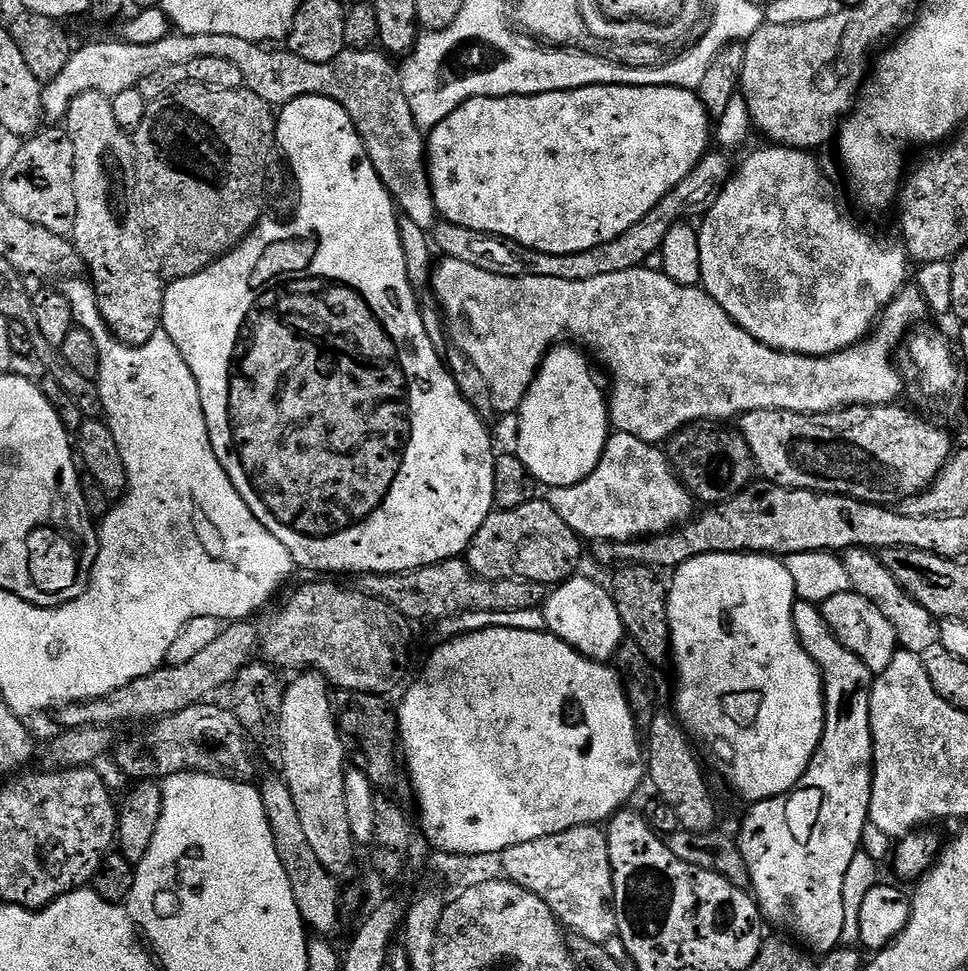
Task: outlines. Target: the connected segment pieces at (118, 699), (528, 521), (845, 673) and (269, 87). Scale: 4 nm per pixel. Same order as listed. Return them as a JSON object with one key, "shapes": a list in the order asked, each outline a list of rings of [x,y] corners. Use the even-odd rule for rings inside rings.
{"shapes":[[[[232,622],[227,625],[190,662],[168,664],[155,668],[150,674],[114,690],[108,696],[99,696],[93,700],[79,700],[76,704],[65,704],[59,709],[61,729],[99,728],[115,729],[116,724],[124,724],[127,720],[144,720],[140,722],[155,722],[162,716],[169,716],[178,710],[186,710],[190,706],[201,703],[215,688],[231,685],[241,668],[249,663],[254,649],[258,644],[258,628],[252,622]],[[229,627],[229,628],[228,628]]],[[[534,498],[514,510],[493,510],[486,522],[482,522],[478,534],[474,534],[466,553],[466,563],[472,573],[487,580],[529,580],[535,584],[555,586],[577,575],[580,544],[582,545],[581,537],[570,530],[570,526],[566,526],[562,518],[558,518],[554,506],[550,506],[547,499]]],[[[797,599],[792,613],[794,614],[794,630],[798,634],[798,642],[802,642],[806,654],[810,654],[810,658],[820,668],[820,676],[824,679],[824,729],[822,730],[822,738],[818,742],[810,766],[804,771],[803,778],[798,781],[791,792],[786,792],[783,796],[775,796],[769,800],[757,800],[749,807],[752,809],[745,814],[744,821],[740,824],[738,843],[742,850],[742,858],[746,858],[746,866],[750,870],[750,878],[752,879],[751,891],[754,893],[756,903],[760,906],[761,917],[767,923],[769,920],[778,931],[785,932],[785,934],[780,933],[785,937],[791,938],[801,945],[809,944],[813,948],[813,950],[811,949],[813,953],[823,954],[833,952],[835,948],[841,947],[844,938],[844,927],[846,926],[846,906],[842,902],[842,886],[846,883],[846,869],[850,867],[854,854],[861,851],[862,844],[860,844],[860,839],[864,836],[864,827],[867,829],[870,824],[868,817],[872,786],[870,700],[874,673],[866,666],[866,662],[862,662],[862,658],[858,658],[858,654],[846,650],[846,646],[842,646],[842,642],[838,642],[838,638],[832,633],[830,626],[826,626],[826,618],[820,613],[819,604],[811,604],[805,600]]],[[[169,34],[160,42],[146,42],[145,44],[125,44],[119,38],[104,40],[101,44],[88,44],[85,48],[77,47],[72,56],[62,69],[58,78],[47,81],[43,85],[42,116],[48,122],[60,122],[67,117],[68,107],[78,94],[87,92],[101,92],[102,95],[111,98],[114,94],[122,94],[122,90],[130,90],[139,86],[148,76],[163,70],[183,69],[190,62],[198,58],[226,58],[233,66],[242,70],[244,87],[248,91],[258,94],[267,104],[283,106],[294,98],[303,96],[325,96],[334,102],[338,102],[350,114],[354,126],[364,143],[366,154],[378,174],[378,178],[384,184],[384,189],[392,195],[392,203],[406,218],[410,218],[415,225],[425,230],[435,229],[438,223],[438,213],[432,183],[428,177],[428,162],[426,159],[426,136],[414,122],[414,114],[410,110],[410,102],[406,102],[406,94],[402,90],[400,73],[397,65],[383,51],[369,50],[345,50],[338,54],[330,62],[306,62],[306,58],[298,58],[292,52],[281,50],[271,52],[271,47],[264,44],[255,44],[246,38],[230,38],[226,34]]]]}

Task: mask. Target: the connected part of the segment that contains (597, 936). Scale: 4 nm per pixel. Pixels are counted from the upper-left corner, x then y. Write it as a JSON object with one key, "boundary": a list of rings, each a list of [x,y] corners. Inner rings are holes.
{"boundary":[[[577,824],[570,830],[562,830],[558,834],[546,834],[546,838],[534,838],[534,842],[518,842],[518,846],[510,846],[505,852],[499,853],[498,861],[504,867],[503,875],[512,883],[522,886],[526,890],[530,890],[538,898],[542,898],[542,902],[546,902],[546,906],[550,906],[550,910],[560,921],[561,925],[569,933],[586,938],[595,944],[604,944],[611,936],[617,935],[616,931],[616,906],[612,903],[614,898],[614,878],[612,877],[612,867],[610,866],[610,850],[608,849],[608,838],[605,829],[600,826],[591,824]]]}

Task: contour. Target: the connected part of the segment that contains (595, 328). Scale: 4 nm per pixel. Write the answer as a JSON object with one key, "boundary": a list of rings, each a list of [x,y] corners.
{"boundary":[[[447,258],[441,261],[430,272],[432,292],[441,310],[448,315],[451,343],[467,355],[486,378],[496,414],[519,413],[525,394],[536,381],[540,363],[569,332],[577,340],[573,341],[587,349],[594,360],[596,355],[597,362],[604,364],[612,375],[612,392],[610,388],[607,397],[611,427],[657,446],[690,424],[728,422],[731,416],[736,418],[754,410],[819,414],[852,408],[855,404],[896,404],[904,380],[892,355],[900,343],[900,347],[905,343],[909,333],[920,326],[915,324],[922,323],[924,316],[929,315],[926,298],[922,298],[915,286],[905,286],[889,302],[871,333],[853,348],[829,356],[799,356],[766,347],[746,334],[703,287],[678,286],[678,282],[670,282],[662,270],[652,269],[652,266],[622,270],[619,274],[601,274],[598,278],[586,278],[586,282],[566,282],[562,278],[541,276],[499,276],[478,270],[478,266],[470,266],[470,262]]]}

